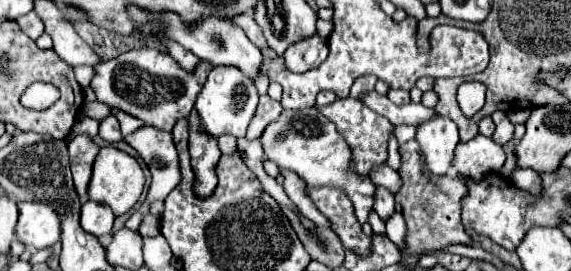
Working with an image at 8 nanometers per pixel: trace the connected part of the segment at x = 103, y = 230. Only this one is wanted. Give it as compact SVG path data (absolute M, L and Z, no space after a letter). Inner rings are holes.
M85 202L81 208L81 226L85 232L93 234L93 236L101 236L111 232L113 226L113 212L109 210L109 206L101 206L99 202Z

